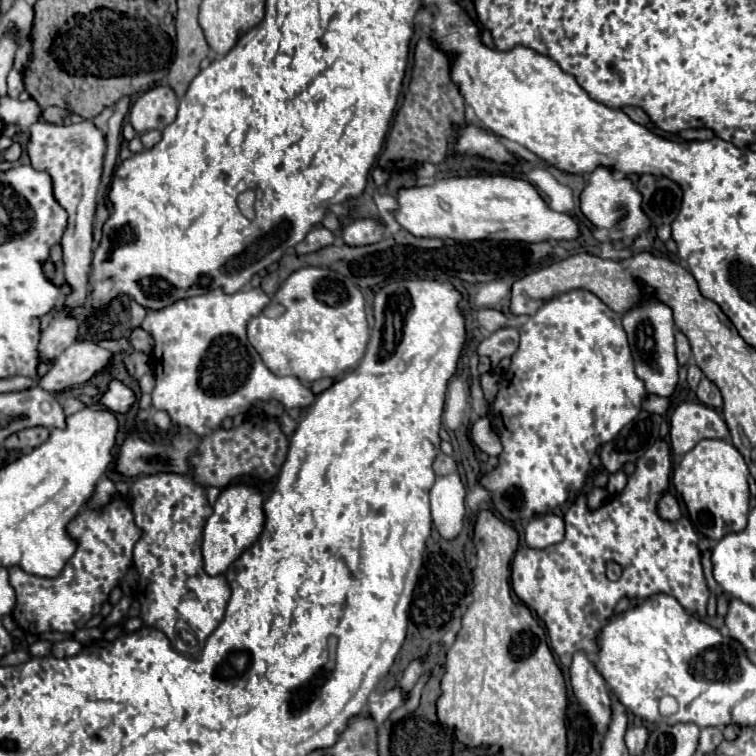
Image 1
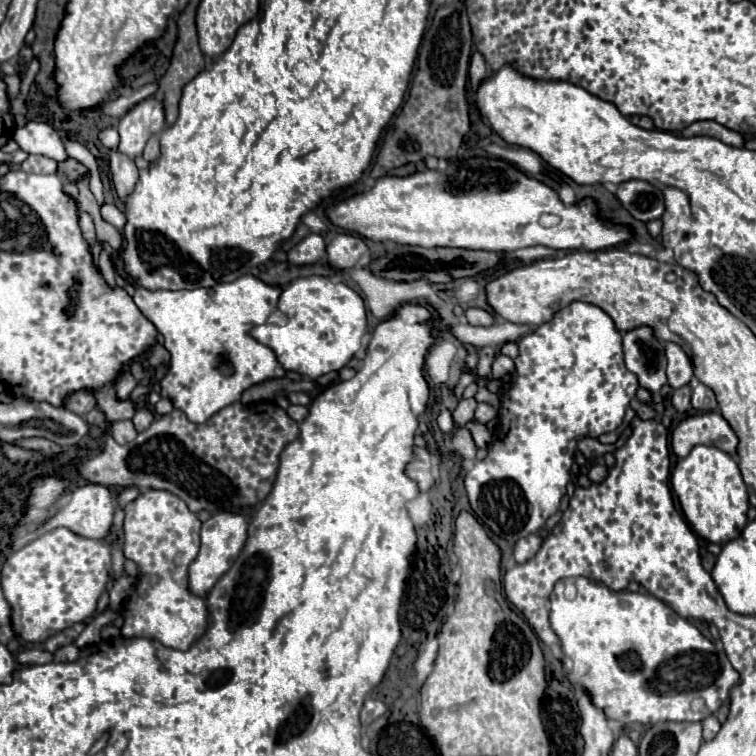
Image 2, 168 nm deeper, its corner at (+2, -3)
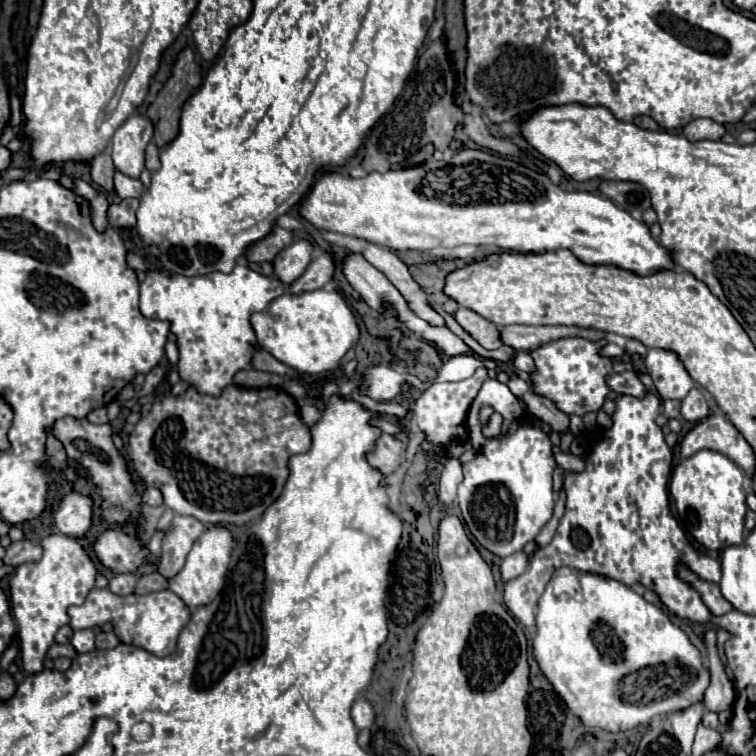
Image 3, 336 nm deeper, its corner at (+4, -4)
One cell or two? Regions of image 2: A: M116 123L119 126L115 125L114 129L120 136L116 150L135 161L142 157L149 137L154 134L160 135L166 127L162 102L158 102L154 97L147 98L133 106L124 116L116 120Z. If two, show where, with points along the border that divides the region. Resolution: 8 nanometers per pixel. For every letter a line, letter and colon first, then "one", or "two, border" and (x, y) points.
A: one

